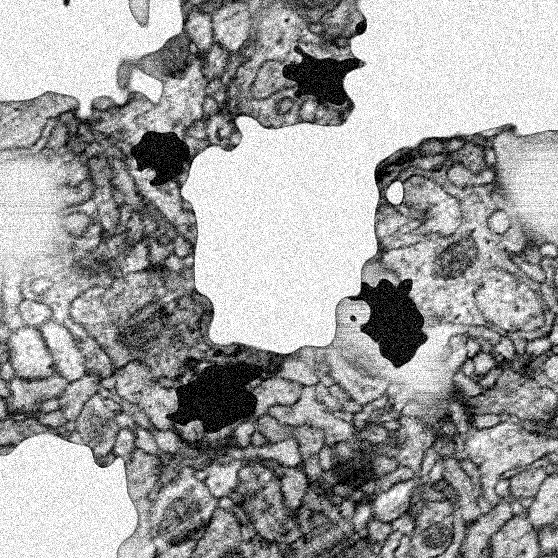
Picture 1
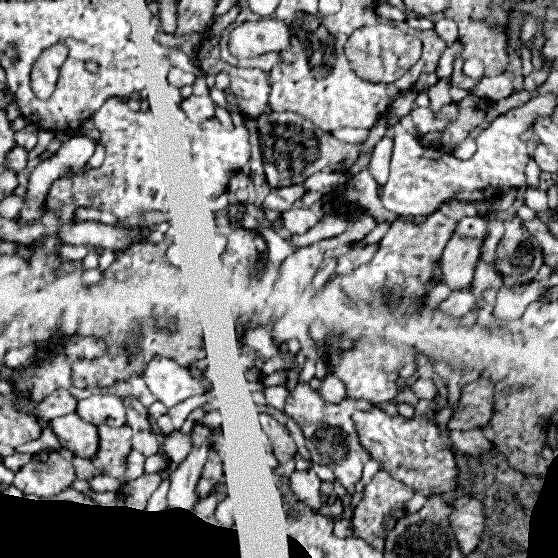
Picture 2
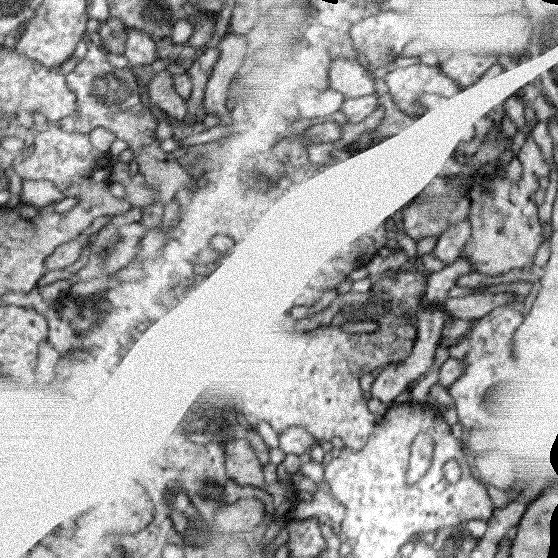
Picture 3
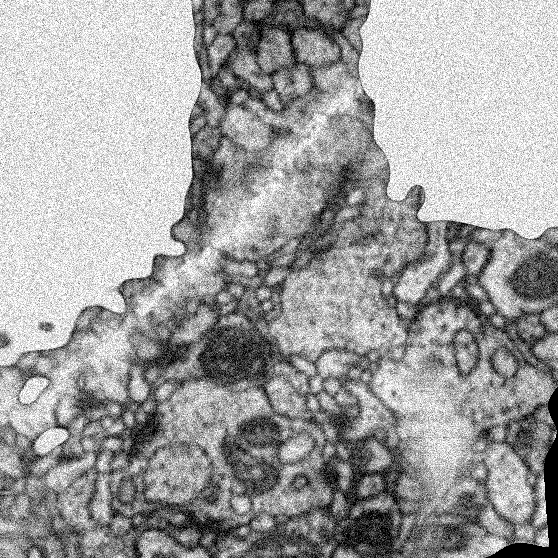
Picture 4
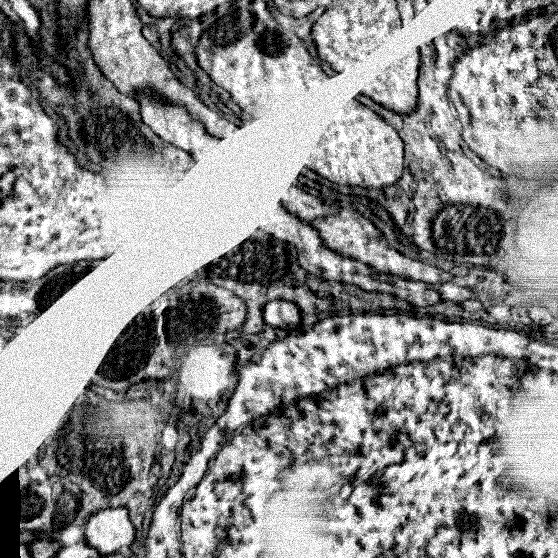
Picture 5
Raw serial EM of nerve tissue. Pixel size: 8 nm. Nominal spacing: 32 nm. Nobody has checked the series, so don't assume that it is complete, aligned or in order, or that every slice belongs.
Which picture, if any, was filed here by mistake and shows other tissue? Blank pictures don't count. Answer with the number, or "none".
5

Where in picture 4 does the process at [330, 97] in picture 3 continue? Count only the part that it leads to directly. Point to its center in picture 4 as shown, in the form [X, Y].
[290, 83]

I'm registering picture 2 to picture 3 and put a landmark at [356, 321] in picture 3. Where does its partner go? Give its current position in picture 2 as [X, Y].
[101, 224]

